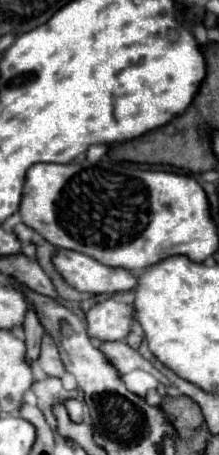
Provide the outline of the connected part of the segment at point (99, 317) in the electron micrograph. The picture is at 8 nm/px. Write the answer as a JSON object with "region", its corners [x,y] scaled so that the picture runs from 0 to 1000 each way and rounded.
{"region":[[[502,653],[393,688],[402,736],[447,749],[566,749],[594,732],[594,697],[612,675]]]}

